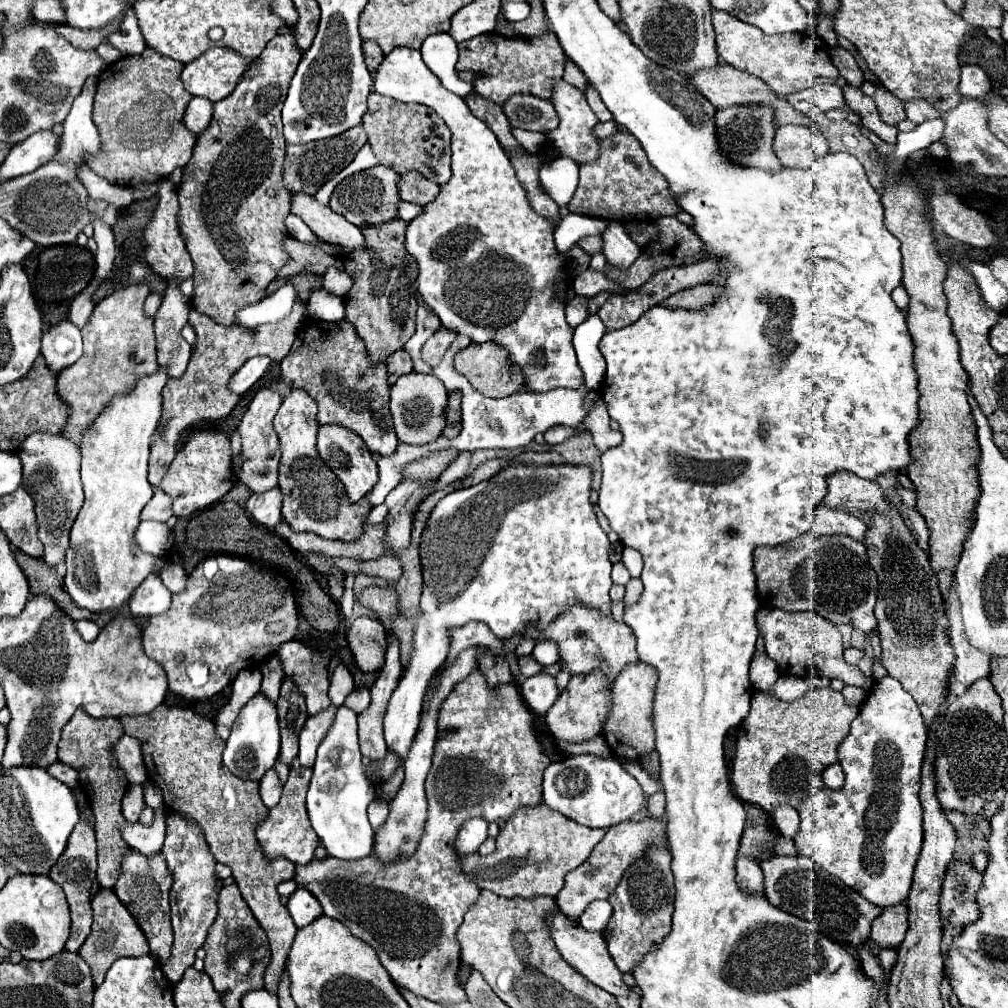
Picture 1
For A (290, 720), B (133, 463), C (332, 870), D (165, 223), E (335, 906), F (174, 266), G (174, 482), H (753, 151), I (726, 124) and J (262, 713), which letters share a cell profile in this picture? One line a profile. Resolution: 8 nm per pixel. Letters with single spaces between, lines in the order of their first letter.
A
B
C E
D F
G
H I
J

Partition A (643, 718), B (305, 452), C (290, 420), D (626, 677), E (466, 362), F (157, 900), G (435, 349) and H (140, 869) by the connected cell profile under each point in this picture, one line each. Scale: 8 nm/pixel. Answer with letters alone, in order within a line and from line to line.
A D
B C
E
F H
G

